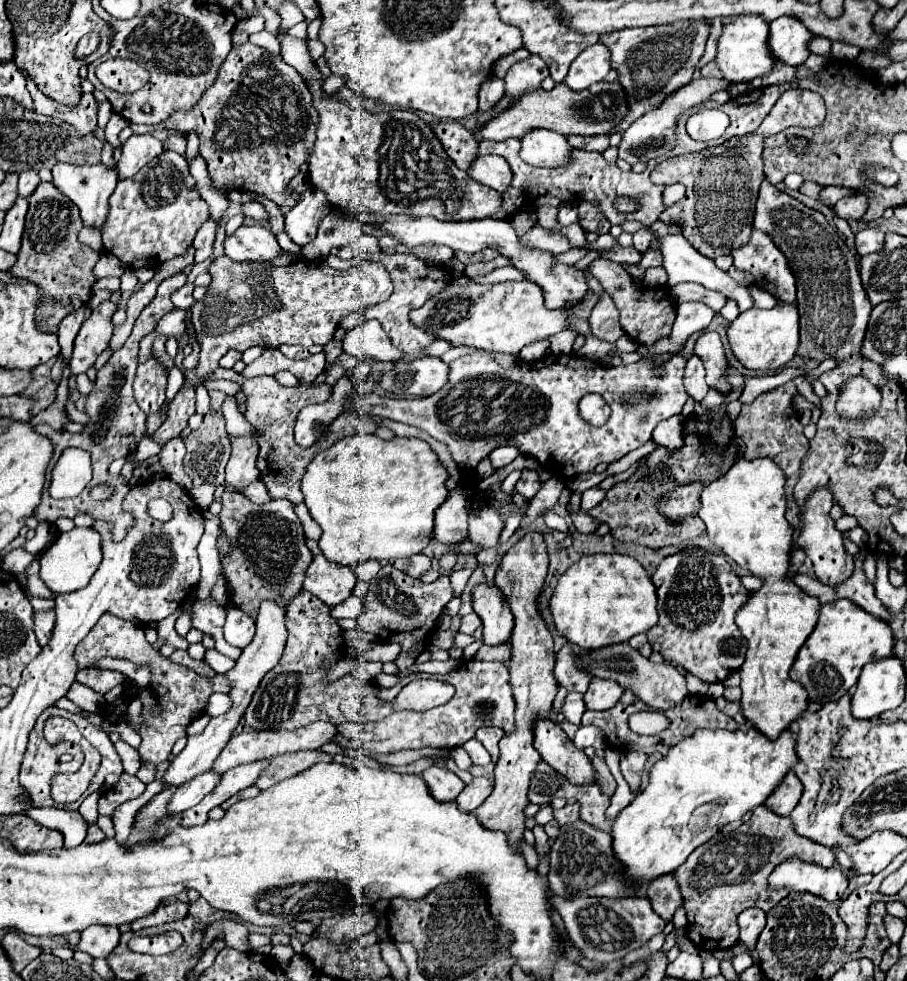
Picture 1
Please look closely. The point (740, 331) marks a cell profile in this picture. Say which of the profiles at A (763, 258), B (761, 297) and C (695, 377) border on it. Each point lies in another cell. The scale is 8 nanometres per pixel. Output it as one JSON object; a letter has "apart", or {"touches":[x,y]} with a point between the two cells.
{"A":{"touches":[786,301]},"B":{"touches":[767,308]},"C":"apart"}

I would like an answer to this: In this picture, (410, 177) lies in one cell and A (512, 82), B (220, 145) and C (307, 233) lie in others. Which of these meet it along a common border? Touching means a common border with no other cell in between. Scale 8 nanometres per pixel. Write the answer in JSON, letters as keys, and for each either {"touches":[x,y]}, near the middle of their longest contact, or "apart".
{"A":"apart","B":{"touches":[316,129]},"C":{"touches":[324,195]}}

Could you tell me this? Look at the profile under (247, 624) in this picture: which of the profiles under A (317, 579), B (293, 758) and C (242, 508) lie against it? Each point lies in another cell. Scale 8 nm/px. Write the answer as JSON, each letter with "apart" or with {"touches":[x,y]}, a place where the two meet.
{"A":"apart","B":"apart","C":{"touches":[244,612]}}

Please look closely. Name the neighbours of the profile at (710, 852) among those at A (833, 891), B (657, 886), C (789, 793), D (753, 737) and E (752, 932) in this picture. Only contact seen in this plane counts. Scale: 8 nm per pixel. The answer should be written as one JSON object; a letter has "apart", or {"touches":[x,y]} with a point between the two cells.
{"A":{"touches":[784,861]},"B":{"touches":[678,888]},"C":{"touches":[775,813]},"D":{"touches":[695,849]},"E":{"touches":[741,912]}}

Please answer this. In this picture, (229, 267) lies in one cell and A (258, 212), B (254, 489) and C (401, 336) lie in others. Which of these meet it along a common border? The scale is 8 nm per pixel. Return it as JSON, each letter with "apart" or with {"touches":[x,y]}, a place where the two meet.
{"A":"apart","B":"apart","C":{"touches":[367,261]}}

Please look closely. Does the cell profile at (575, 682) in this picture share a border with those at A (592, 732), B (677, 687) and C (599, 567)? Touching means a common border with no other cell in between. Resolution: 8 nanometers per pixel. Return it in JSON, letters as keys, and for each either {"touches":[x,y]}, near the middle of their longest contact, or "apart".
{"A":"apart","B":{"touches":[579,668]},"C":{"touches":[575,645]}}

